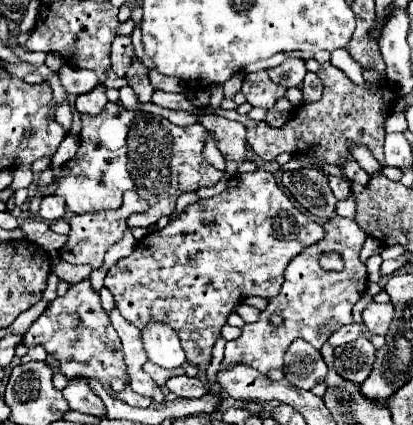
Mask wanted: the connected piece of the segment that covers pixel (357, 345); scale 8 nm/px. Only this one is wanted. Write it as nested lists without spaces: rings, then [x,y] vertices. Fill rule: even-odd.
[[[356,340],[354,344],[344,344],[334,348],[334,370],[344,378],[354,384],[362,384],[366,376],[370,374],[370,368],[374,364],[374,346],[368,340]]]

